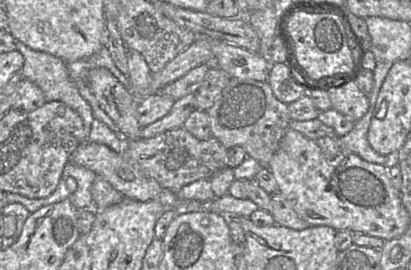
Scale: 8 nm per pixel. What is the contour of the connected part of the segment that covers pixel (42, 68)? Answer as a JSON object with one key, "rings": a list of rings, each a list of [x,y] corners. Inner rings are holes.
{"rings":[[[18,40],[16,50],[24,57],[22,78],[35,83],[42,90],[46,102],[61,101],[75,110],[83,120],[88,140],[94,120],[93,111],[70,79],[67,63],[51,54],[33,50]]]}

